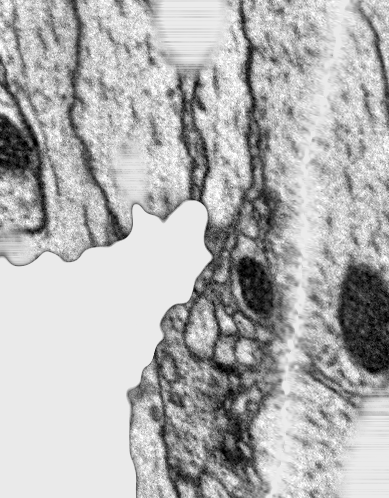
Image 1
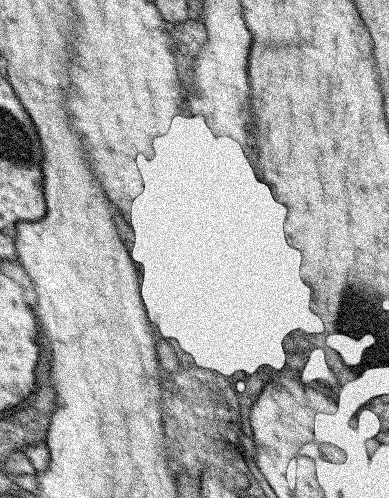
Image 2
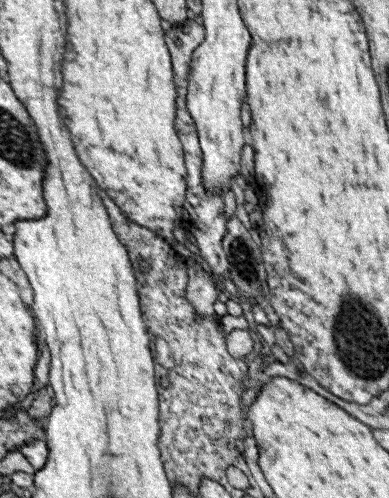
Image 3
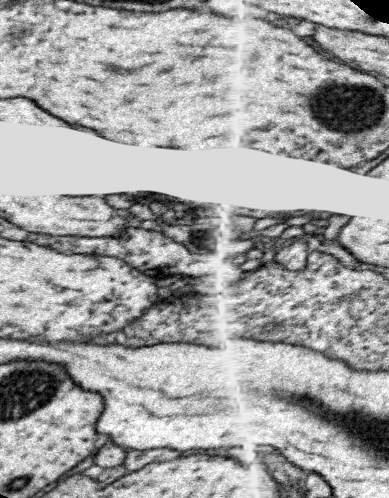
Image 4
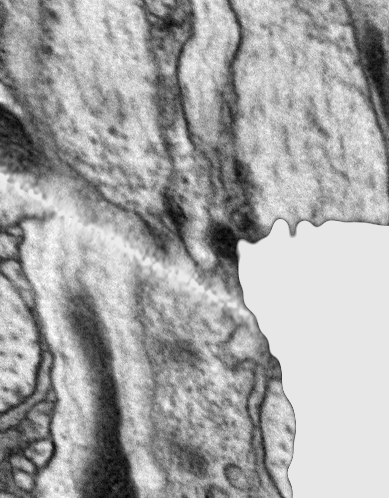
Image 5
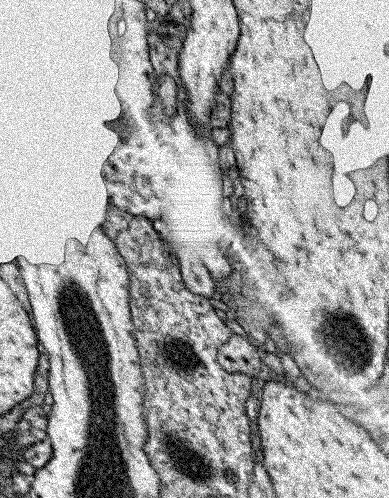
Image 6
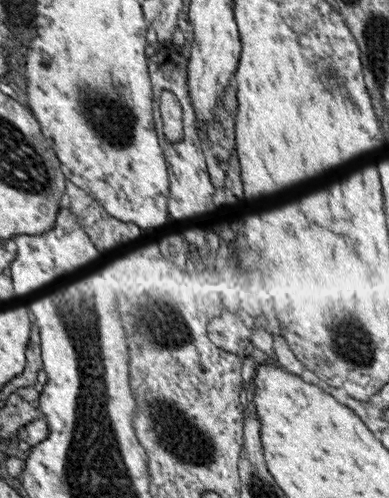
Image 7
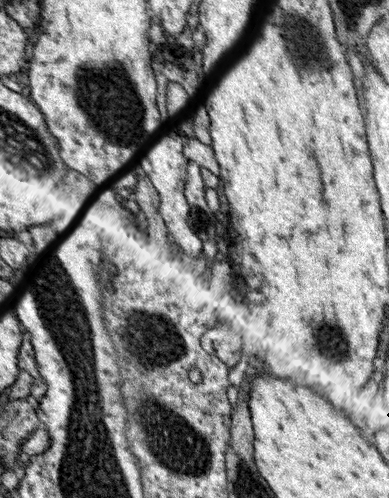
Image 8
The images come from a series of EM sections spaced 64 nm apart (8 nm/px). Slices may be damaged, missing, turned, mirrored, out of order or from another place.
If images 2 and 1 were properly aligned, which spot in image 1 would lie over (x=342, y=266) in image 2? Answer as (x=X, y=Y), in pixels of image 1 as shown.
(x=343, y=258)

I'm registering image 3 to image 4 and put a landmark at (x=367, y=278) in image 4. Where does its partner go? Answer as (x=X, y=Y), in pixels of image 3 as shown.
(x=237, y=421)

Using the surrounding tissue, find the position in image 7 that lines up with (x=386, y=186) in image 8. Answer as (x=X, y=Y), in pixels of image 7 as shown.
(x=385, y=173)

